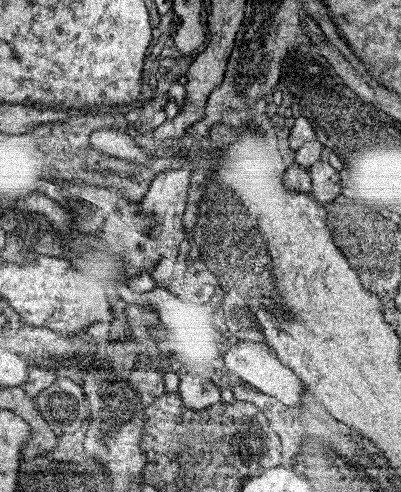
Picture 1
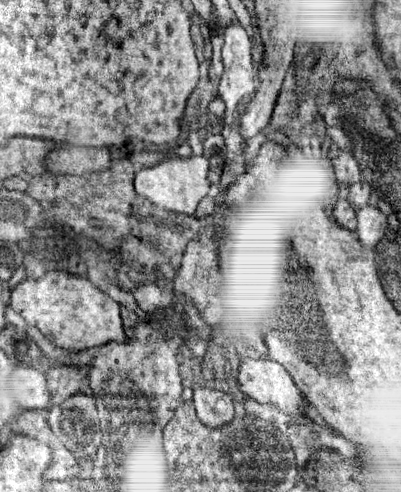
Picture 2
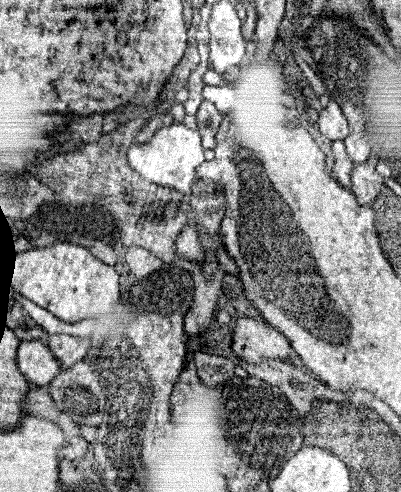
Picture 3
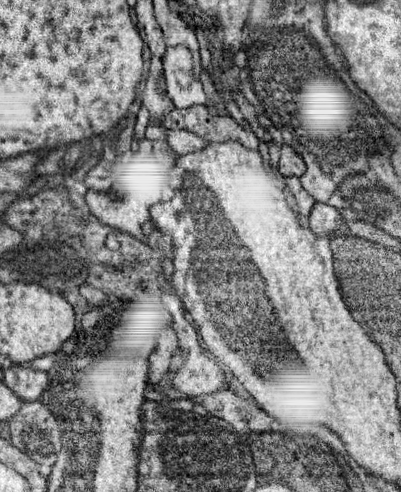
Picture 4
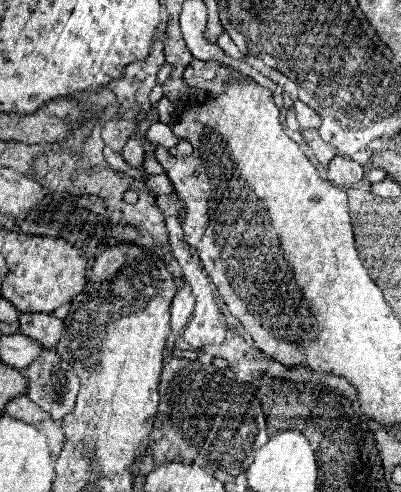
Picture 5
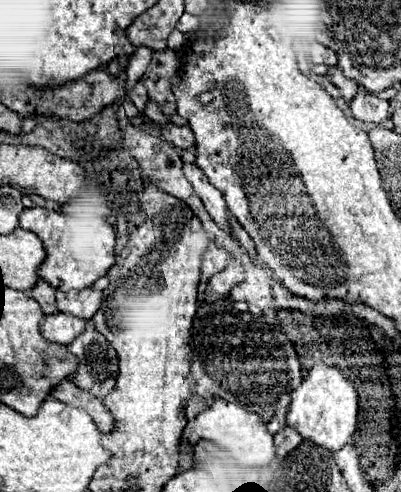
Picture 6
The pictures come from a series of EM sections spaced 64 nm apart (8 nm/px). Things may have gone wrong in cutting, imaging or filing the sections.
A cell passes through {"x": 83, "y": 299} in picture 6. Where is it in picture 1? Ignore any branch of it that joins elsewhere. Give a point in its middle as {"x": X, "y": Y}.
{"x": 38, "y": 378}

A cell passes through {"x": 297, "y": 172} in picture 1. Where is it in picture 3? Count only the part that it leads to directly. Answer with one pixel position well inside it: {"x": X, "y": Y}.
{"x": 343, "y": 166}

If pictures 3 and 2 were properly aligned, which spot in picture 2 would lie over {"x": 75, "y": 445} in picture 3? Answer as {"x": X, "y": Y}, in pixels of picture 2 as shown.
{"x": 71, "y": 470}

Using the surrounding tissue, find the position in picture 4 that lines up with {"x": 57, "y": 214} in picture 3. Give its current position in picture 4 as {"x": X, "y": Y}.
{"x": 14, "y": 254}

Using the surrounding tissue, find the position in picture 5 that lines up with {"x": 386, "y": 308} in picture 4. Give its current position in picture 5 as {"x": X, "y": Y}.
{"x": 400, "y": 267}

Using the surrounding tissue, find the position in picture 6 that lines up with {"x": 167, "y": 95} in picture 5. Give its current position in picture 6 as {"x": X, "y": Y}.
{"x": 185, "y": 45}

